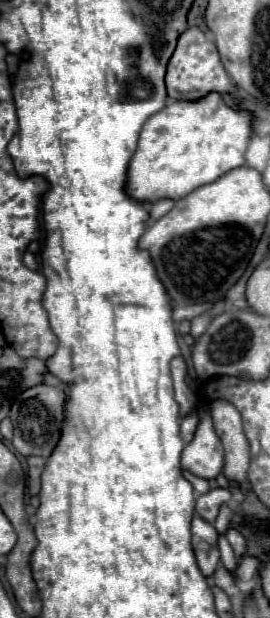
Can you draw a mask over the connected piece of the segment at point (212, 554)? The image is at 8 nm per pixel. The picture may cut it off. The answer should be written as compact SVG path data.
M195 516L191 522L193 534L193 552L197 558L197 566L203 576L213 576L219 566L219 548L217 548L217 530L213 524L205 522L203 518Z

